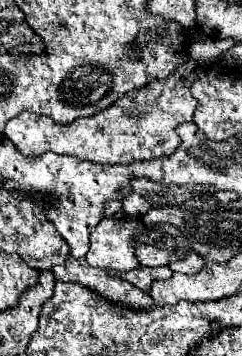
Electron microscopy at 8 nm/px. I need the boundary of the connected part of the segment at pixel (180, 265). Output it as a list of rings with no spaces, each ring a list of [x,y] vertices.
[[[190,250],[190,254],[186,254],[186,258],[180,258],[178,262],[172,262],[170,270],[172,272],[182,272],[182,274],[196,274],[196,272],[202,270],[202,266],[204,266],[204,260],[194,250]]]

